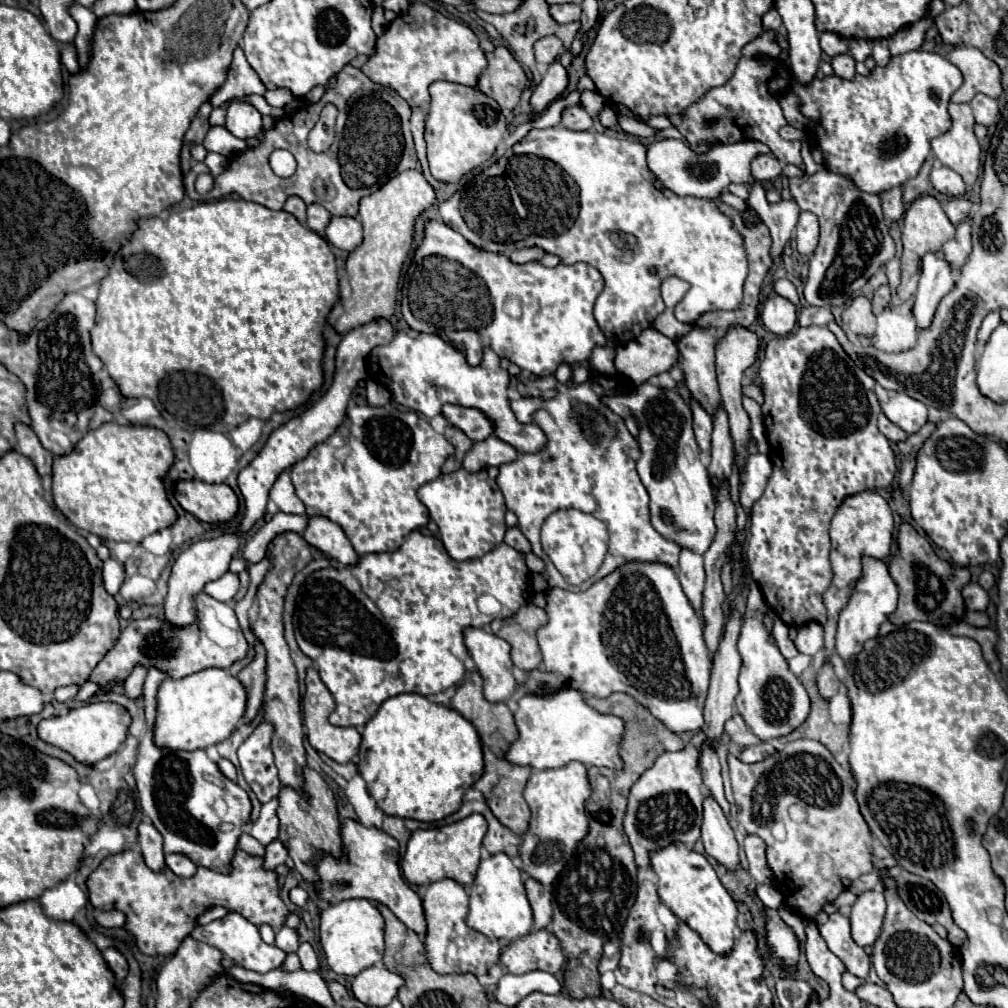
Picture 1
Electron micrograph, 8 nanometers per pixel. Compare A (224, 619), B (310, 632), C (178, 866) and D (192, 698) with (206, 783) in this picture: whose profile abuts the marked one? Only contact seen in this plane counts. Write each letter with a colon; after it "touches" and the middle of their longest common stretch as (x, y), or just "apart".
A: touches (159, 668)
B: apart
C: touches (184, 855)
D: touches (154, 724)

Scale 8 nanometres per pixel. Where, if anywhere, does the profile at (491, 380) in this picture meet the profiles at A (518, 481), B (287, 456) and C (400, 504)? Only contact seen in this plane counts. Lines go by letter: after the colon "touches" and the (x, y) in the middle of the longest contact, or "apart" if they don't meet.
A: touches (529, 423)
B: touches (366, 362)
C: touches (417, 412)

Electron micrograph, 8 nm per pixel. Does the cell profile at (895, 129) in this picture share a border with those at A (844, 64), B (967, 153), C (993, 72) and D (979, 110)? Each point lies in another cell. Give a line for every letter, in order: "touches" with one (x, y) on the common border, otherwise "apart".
A: touches (844, 78)
B: touches (945, 131)
C: touches (959, 70)
D: apart

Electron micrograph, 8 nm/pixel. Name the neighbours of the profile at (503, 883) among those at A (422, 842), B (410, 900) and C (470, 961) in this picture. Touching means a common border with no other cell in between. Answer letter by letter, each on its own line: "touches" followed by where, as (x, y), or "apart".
A: touches (475, 873)
B: apart
C: touches (469, 925)

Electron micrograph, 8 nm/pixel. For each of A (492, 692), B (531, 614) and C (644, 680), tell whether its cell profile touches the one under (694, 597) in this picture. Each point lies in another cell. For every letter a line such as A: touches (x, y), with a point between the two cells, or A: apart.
A: apart
B: apart
C: touches (686, 596)

